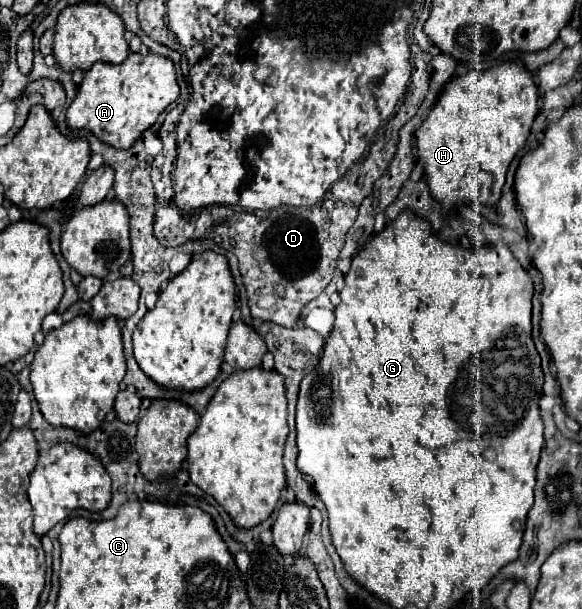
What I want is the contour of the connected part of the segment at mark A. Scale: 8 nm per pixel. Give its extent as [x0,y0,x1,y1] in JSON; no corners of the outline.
[66,52,180,148]

